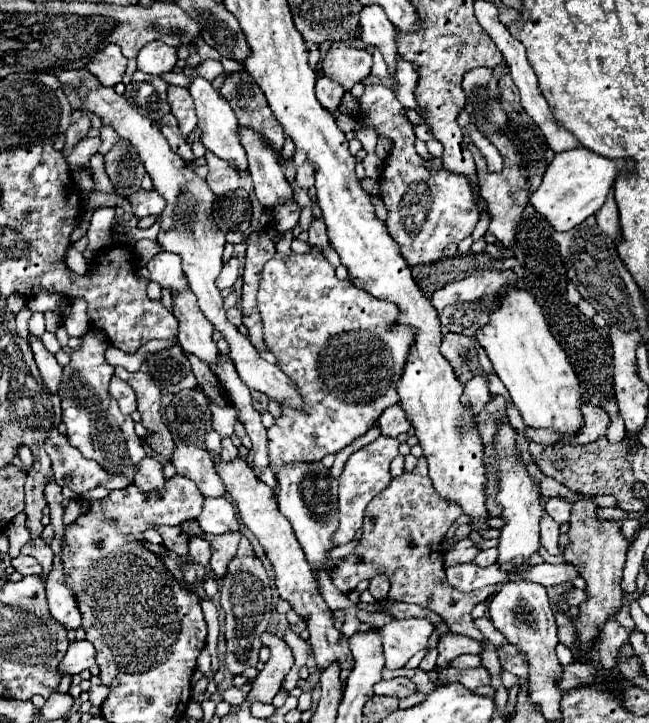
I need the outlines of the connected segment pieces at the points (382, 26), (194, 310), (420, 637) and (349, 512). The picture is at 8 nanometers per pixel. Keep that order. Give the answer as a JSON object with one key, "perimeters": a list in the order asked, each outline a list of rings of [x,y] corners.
{"perimeters":[[[[365,6],[359,12],[359,22],[361,22],[361,40],[367,46],[377,48],[385,62],[389,64],[389,70],[395,70],[395,58],[397,58],[397,48],[395,48],[395,26],[389,22],[385,10],[381,6]]],[[[191,290],[173,292],[173,314],[179,320],[179,344],[185,352],[195,354],[205,364],[219,362],[219,350],[211,340],[213,326],[197,306]]],[[[405,618],[393,620],[379,628],[383,642],[385,667],[399,669],[419,650],[429,646],[433,624],[427,618]]],[[[379,436],[375,442],[363,446],[361,450],[353,452],[347,458],[345,468],[343,468],[343,474],[339,476],[339,530],[335,530],[335,538],[331,538],[331,542],[335,542],[335,546],[347,544],[347,542],[351,542],[355,538],[355,532],[363,524],[365,506],[379,492],[383,492],[389,486],[389,482],[391,482],[389,464],[399,454],[397,448],[399,448],[399,440],[397,438]]]]}

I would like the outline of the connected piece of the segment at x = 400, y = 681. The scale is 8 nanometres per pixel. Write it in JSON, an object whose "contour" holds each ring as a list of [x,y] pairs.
{"contour":[[[393,678],[393,680],[381,680],[375,684],[375,694],[381,696],[395,696],[395,698],[405,698],[411,692],[415,692],[415,684],[407,678]]]}

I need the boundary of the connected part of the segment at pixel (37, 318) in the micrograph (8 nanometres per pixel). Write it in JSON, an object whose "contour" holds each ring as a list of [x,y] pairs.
{"contour":[[[35,312],[29,320],[29,332],[33,336],[41,336],[45,332],[45,322],[43,322],[43,314],[41,312]]]}

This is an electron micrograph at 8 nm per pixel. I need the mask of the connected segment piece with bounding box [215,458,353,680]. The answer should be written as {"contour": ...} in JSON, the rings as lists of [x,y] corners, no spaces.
{"contour":[[[235,458],[229,464],[227,462],[215,462],[215,470],[221,476],[229,494],[233,496],[233,502],[237,504],[237,510],[239,510],[239,516],[241,516],[243,524],[257,536],[257,540],[261,542],[267,558],[271,560],[273,570],[275,570],[275,584],[277,584],[279,596],[283,600],[287,600],[297,614],[307,618],[307,630],[311,634],[309,644],[313,648],[319,670],[327,668],[331,662],[339,662],[341,664],[341,676],[345,680],[349,670],[353,668],[349,638],[339,634],[339,630],[333,626],[331,610],[327,608],[327,604],[323,602],[323,598],[317,590],[315,574],[313,574],[309,562],[305,560],[305,554],[303,554],[303,550],[301,550],[301,546],[299,546],[299,542],[297,542],[297,538],[291,530],[289,520],[277,508],[273,490],[269,486],[265,486],[261,480],[257,480],[251,466],[241,458]]]}

